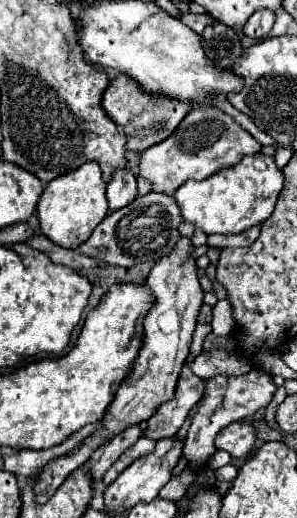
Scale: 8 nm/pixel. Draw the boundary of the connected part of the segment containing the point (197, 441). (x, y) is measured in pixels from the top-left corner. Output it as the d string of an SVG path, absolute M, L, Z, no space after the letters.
M252 368L252 372L238 376L238 378L228 378L228 376L214 376L206 380L206 390L204 398L200 402L200 408L196 416L192 418L186 442L184 442L184 452L182 456L186 458L186 466L192 468L196 464L204 464L210 460L210 456L216 452L214 448L214 436L218 430L226 428L232 422L240 422L246 418L252 418L260 408L266 408L268 402L272 400L276 392L276 386L272 382L272 374Z

